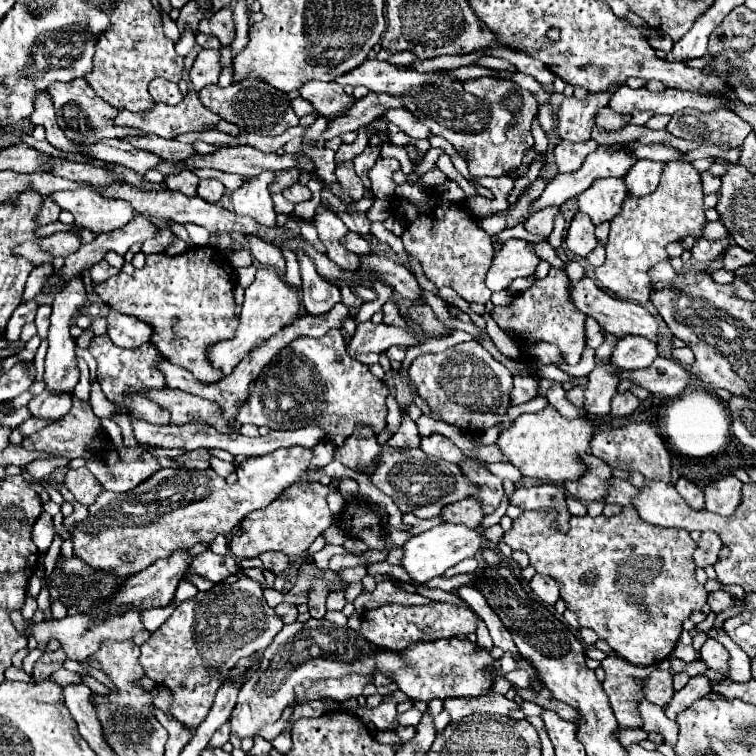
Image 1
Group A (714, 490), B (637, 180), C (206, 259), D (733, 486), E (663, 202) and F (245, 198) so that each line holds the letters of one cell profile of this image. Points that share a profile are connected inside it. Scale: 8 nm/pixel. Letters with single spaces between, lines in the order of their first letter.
A D
B
C
E
F

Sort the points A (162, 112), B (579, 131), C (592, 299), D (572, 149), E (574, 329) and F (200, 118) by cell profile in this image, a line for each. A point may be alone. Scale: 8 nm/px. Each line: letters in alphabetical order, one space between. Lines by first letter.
A F
B
C
D
E

